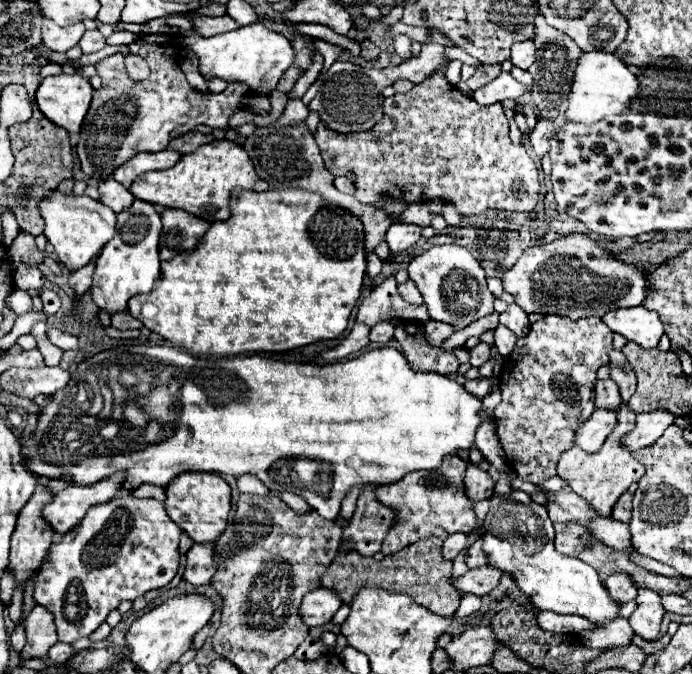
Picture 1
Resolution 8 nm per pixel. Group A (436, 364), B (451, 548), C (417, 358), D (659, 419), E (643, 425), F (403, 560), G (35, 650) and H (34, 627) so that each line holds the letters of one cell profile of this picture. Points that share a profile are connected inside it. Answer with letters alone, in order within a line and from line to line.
A C
B
D E
F
G H

